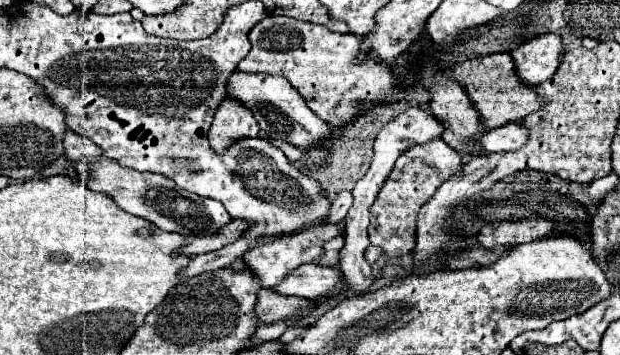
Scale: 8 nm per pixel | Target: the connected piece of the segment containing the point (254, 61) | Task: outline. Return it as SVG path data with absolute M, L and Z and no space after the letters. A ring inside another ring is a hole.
M267 16L251 30L251 52L239 62L241 72L257 72L257 74L275 74L289 80L289 84L303 96L303 100L309 104L309 108L327 124L333 124L337 128L347 126L353 118L367 112L369 108L391 102L393 98L399 98L407 92L407 88L397 86L397 78L391 72L391 68L377 60L367 60L363 64L357 64L361 38L353 34L337 34L331 32L325 26L313 24L313 22L301 22L291 16Z

